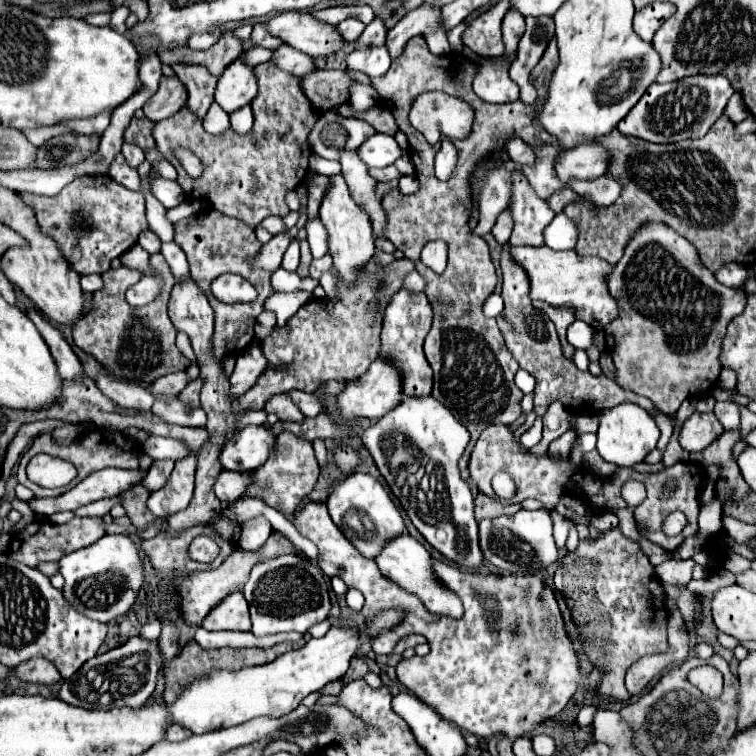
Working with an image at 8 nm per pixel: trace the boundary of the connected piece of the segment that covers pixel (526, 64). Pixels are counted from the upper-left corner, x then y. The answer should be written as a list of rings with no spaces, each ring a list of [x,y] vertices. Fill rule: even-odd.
[[[538,16],[526,18],[526,32],[518,44],[516,58],[510,66],[510,78],[520,87],[519,99],[524,104],[533,104],[537,99],[537,91],[528,80],[530,70],[542,58],[548,40],[554,36],[554,20],[552,16]]]

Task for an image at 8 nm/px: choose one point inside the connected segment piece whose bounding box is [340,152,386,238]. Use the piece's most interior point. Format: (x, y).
(361, 185)

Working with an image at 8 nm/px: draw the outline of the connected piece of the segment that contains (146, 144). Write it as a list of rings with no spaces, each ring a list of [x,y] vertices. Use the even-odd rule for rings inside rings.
[[[132,118],[130,126],[124,132],[124,142],[140,146],[144,152],[148,148],[156,148],[156,140],[152,136],[152,128],[154,128],[154,122],[150,122],[148,118],[142,118],[142,120]]]

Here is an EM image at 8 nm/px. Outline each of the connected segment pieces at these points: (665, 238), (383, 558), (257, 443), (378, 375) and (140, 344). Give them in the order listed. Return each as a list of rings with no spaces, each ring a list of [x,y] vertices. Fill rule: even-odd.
[[[642,224],[642,228],[636,230],[632,240],[626,244],[620,262],[606,276],[606,286],[620,308],[618,320],[604,328],[606,352],[614,360],[616,382],[620,388],[646,396],[656,404],[658,410],[672,414],[686,398],[692,398],[698,392],[706,392],[716,384],[722,370],[718,360],[722,338],[726,334],[728,322],[744,310],[746,292],[722,286],[714,274],[704,264],[700,264],[700,258],[688,240],[684,240],[666,224]]]
[[[404,532],[404,536],[396,536],[396,540],[388,540],[388,542],[390,544],[384,544],[384,548],[380,548],[380,556],[376,556],[376,564],[378,564],[380,572],[386,578],[394,580],[398,586],[406,588],[408,592],[414,592],[432,614],[446,614],[452,618],[460,618],[464,612],[462,602],[456,598],[454,592],[444,588],[432,574],[432,558],[430,558],[428,550],[416,538],[412,538],[408,532]]]
[[[246,426],[224,444],[220,466],[228,472],[252,472],[266,462],[272,452],[274,436],[266,426]]]
[[[376,360],[368,368],[368,372],[364,372],[364,376],[360,376],[360,378],[356,378],[352,382],[346,382],[344,390],[338,392],[338,396],[336,396],[336,410],[338,410],[338,414],[340,414],[340,418],[344,422],[356,420],[356,418],[378,420],[386,412],[390,412],[396,404],[400,404],[400,400],[402,400],[400,372],[394,366],[390,366],[390,364],[382,362],[382,360]]]
[[[161,253],[150,256],[150,264],[154,270],[161,274],[164,284],[158,298],[144,308],[132,308],[124,292],[128,286],[136,284],[142,274],[120,266],[118,270],[108,270],[102,274],[104,286],[92,294],[92,308],[88,314],[84,314],[74,326],[74,344],[82,348],[86,354],[92,354],[100,364],[104,364],[110,374],[116,378],[128,378],[140,384],[154,382],[160,376],[166,376],[168,372],[186,370],[190,366],[190,360],[186,360],[180,350],[176,348],[176,328],[170,322],[166,314],[166,304],[170,298],[170,290],[175,285],[175,280],[169,272],[169,266]]]

